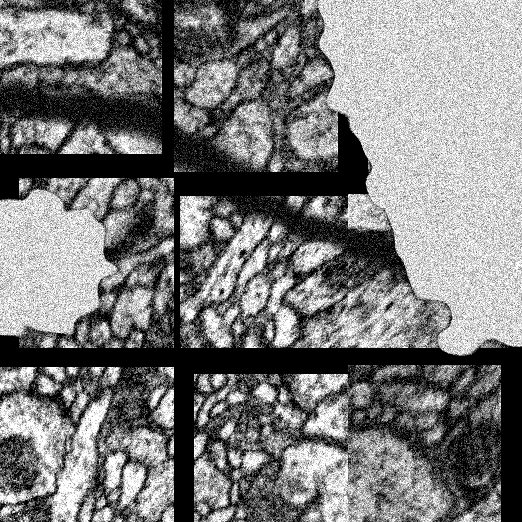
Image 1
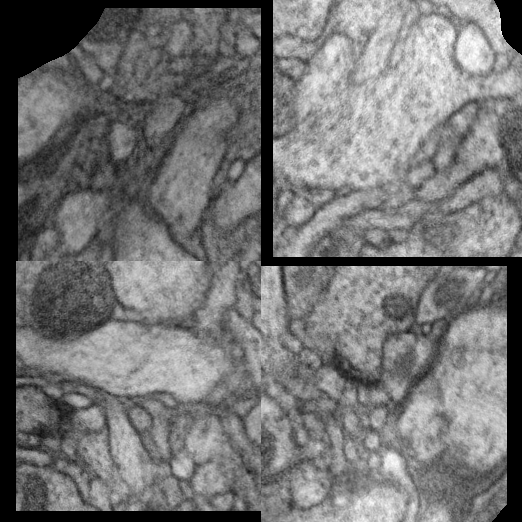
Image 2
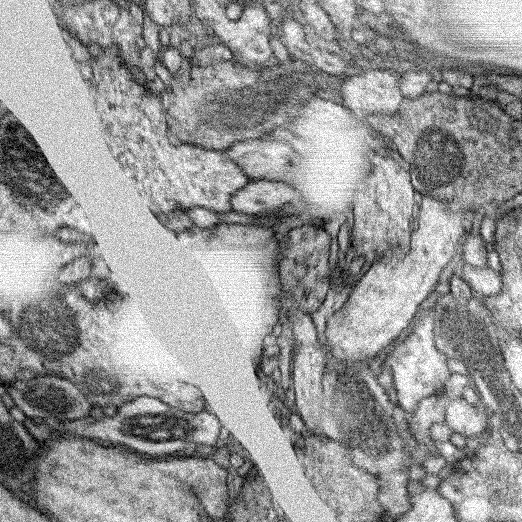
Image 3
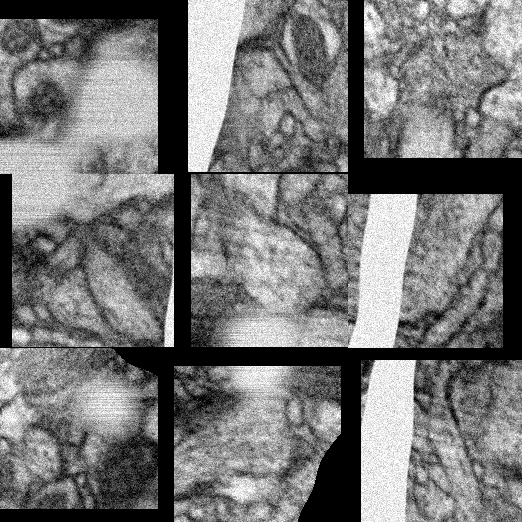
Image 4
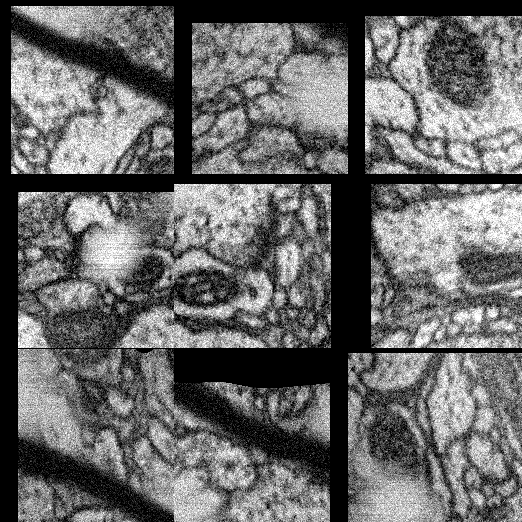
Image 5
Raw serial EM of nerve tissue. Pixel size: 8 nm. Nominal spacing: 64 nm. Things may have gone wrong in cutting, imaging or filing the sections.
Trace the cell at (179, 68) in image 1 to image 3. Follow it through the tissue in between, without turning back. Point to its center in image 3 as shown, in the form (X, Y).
(412, 85)

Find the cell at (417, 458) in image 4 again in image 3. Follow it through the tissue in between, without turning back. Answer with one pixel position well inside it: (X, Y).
(333, 222)

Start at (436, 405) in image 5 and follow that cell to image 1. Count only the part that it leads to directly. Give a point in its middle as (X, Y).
(145, 276)

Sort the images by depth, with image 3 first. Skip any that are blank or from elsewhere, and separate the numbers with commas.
3, 5, 4, 2, 1

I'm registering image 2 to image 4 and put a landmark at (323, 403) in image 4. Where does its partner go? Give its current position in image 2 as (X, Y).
(437, 514)

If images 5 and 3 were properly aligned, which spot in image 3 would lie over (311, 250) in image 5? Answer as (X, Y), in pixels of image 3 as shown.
(282, 384)

